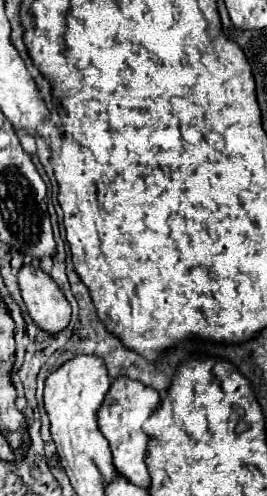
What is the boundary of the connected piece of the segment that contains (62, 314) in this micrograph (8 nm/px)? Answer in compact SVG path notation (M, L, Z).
M24 265L18 273L24 305L38 329L48 335L64 331L70 323L70 305L50 275Z

